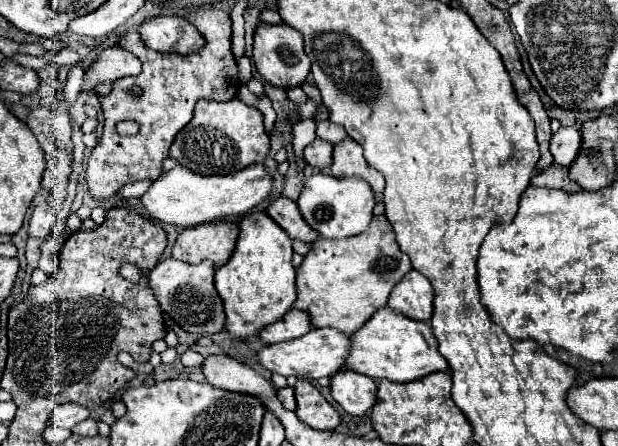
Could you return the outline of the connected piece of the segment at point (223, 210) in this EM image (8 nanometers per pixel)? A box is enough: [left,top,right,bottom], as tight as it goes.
[141,164,271,228]

